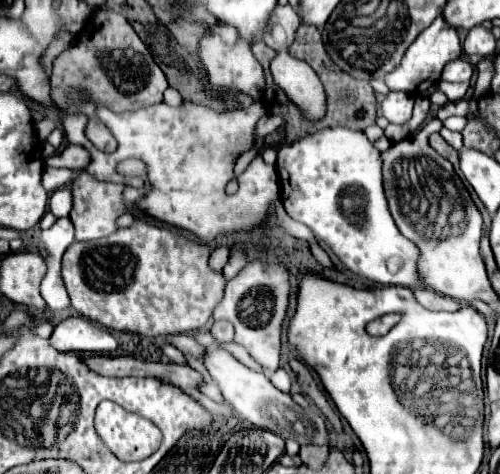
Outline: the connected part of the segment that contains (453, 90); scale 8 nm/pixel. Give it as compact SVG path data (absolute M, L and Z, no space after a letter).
M441 80L441 82L437 84L437 90L441 90L441 92L449 98L449 102L457 102L457 100L465 98L467 88L469 88L469 84L467 84L467 82L463 82L463 84L451 84L451 82Z

